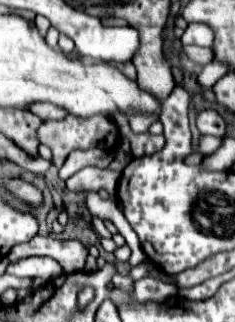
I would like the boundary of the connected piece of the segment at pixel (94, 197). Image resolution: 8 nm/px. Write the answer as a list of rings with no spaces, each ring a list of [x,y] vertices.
[[[88,190],[86,192],[86,208],[88,208],[88,212],[90,212],[92,218],[100,218],[102,222],[104,220],[110,220],[118,228],[118,232],[126,238],[126,244],[132,250],[132,256],[130,256],[130,264],[132,266],[138,266],[146,258],[146,254],[144,254],[142,246],[140,246],[140,240],[138,240],[136,232],[130,228],[128,220],[124,218],[122,210],[118,208],[118,198],[116,196],[102,198],[98,192]]]

